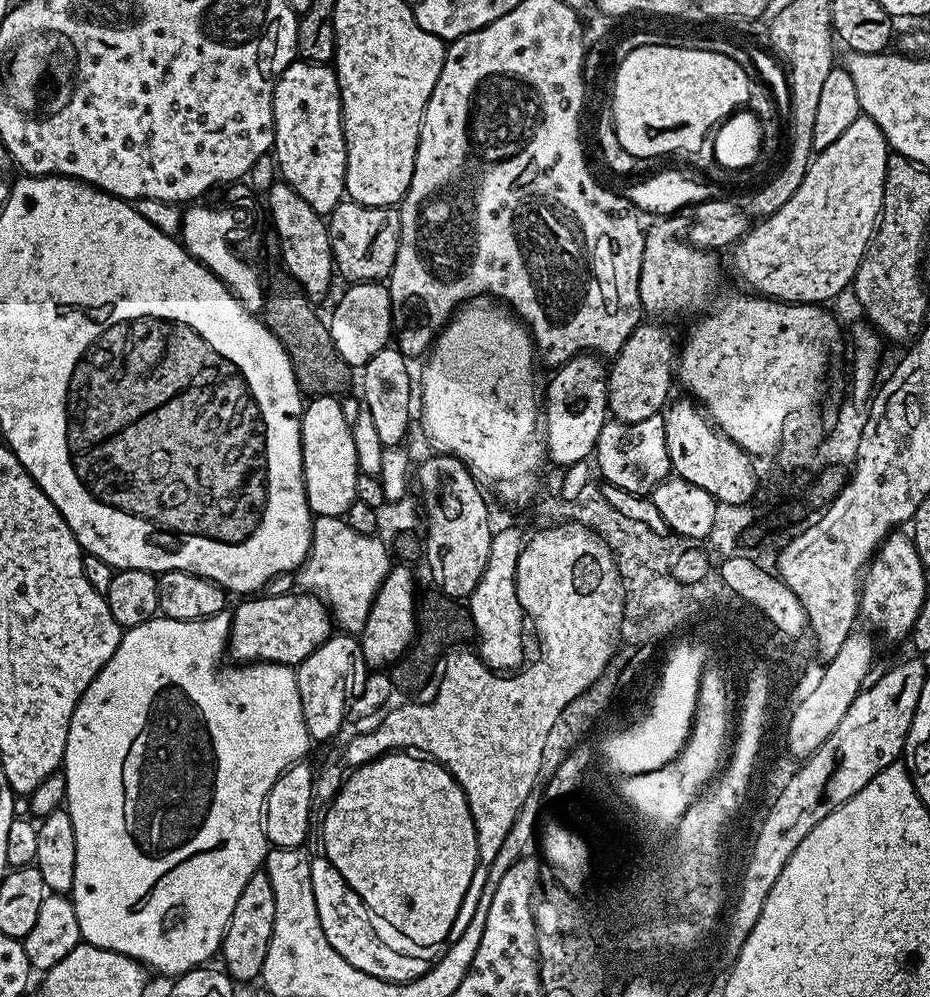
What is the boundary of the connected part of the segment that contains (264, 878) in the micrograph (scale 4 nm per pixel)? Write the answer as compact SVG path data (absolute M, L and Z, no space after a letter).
M255 872L242 886L238 902L234 902L234 914L230 914L228 929L224 932L224 943L220 945L219 955L224 956L223 971L233 981L256 980L266 962L266 950L270 950L270 938L274 934L274 886L270 886L268 873Z

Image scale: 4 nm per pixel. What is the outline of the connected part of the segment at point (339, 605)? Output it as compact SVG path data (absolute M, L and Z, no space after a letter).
M318 516L312 521L312 545L308 551L308 557L298 569L300 576L299 587L303 591L312 593L330 609L335 623L340 624L345 633L359 634L364 629L366 618L370 614L370 606L376 597L376 591L382 586L390 567L390 548L383 544L375 534L367 536L358 534L348 524L347 519L338 516Z

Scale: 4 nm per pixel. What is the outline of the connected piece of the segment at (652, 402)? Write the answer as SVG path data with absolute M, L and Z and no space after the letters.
M641 323L639 328L626 338L622 350L616 353L608 369L608 410L621 424L642 422L642 418L657 415L669 403L668 391L674 388L674 365L678 360L677 345L672 345L672 336L656 324Z

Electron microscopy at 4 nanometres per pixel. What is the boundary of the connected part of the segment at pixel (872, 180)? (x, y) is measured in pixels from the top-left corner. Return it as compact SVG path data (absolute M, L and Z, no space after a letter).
M861 114L844 131L838 142L819 149L813 155L802 186L782 210L753 223L748 233L731 249L732 268L749 284L753 293L774 300L787 300L789 304L819 304L832 300L851 285L856 277L864 251L878 227L880 207L884 204L884 175L890 149L882 130L869 116Z

